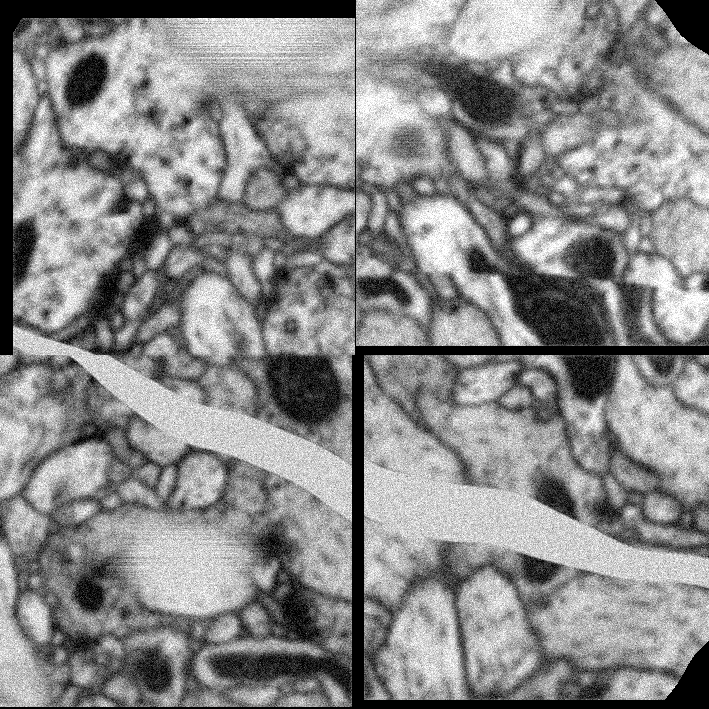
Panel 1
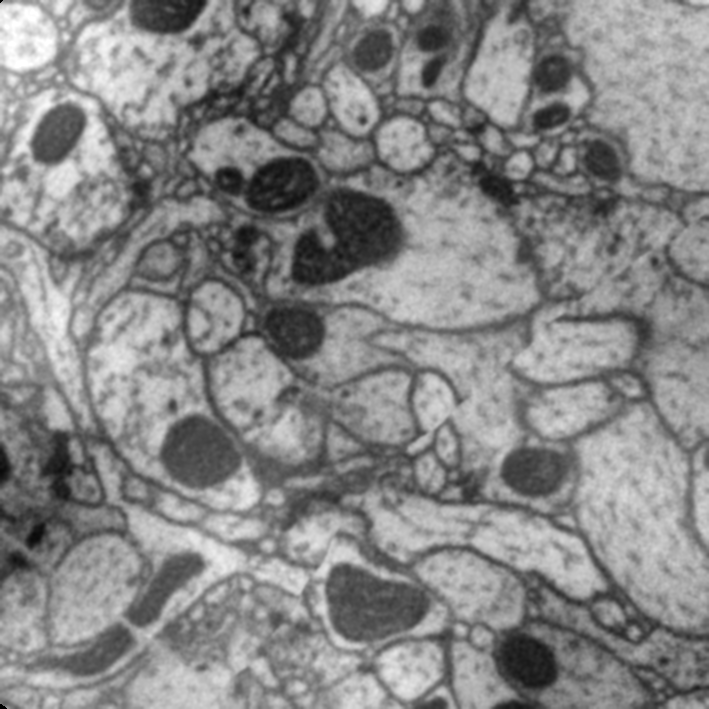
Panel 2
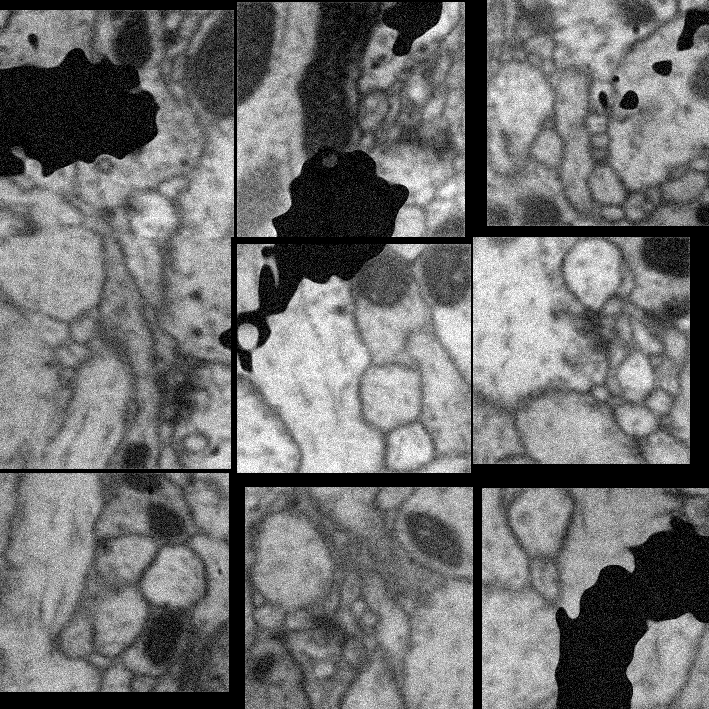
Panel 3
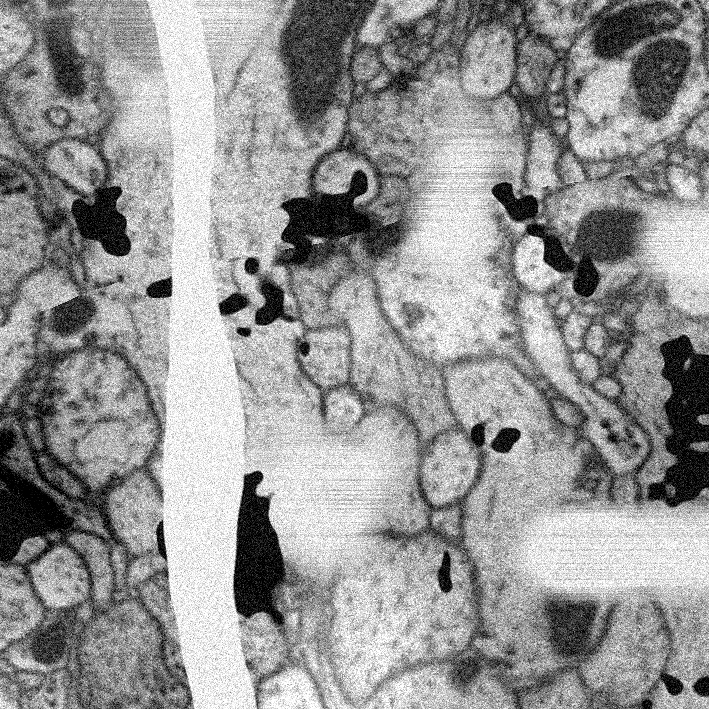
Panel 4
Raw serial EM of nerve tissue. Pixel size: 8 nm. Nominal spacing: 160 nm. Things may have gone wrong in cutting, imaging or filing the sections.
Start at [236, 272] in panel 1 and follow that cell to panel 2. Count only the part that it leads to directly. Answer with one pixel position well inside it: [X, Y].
[169, 214]

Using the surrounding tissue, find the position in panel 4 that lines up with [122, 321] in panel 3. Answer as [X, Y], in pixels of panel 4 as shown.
[62, 292]

